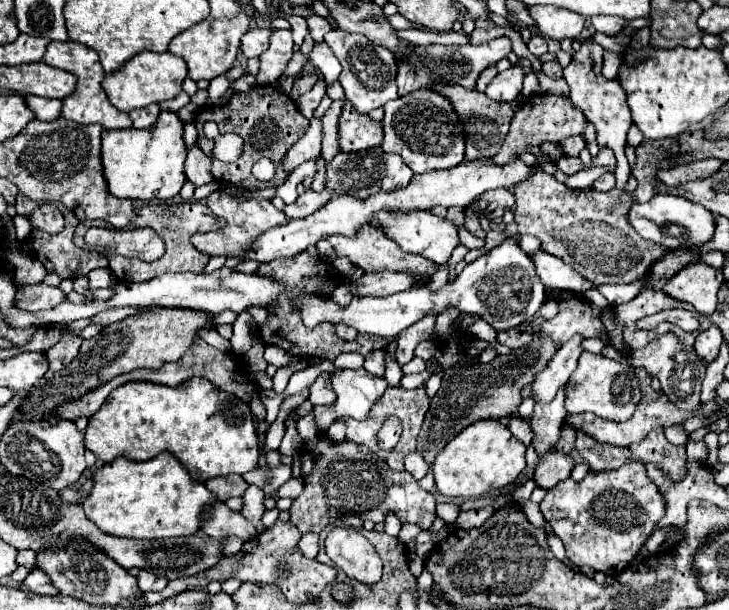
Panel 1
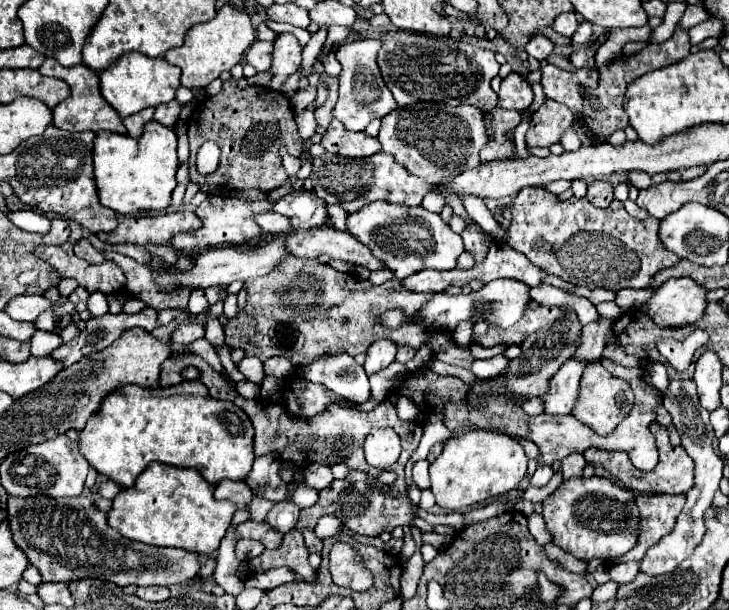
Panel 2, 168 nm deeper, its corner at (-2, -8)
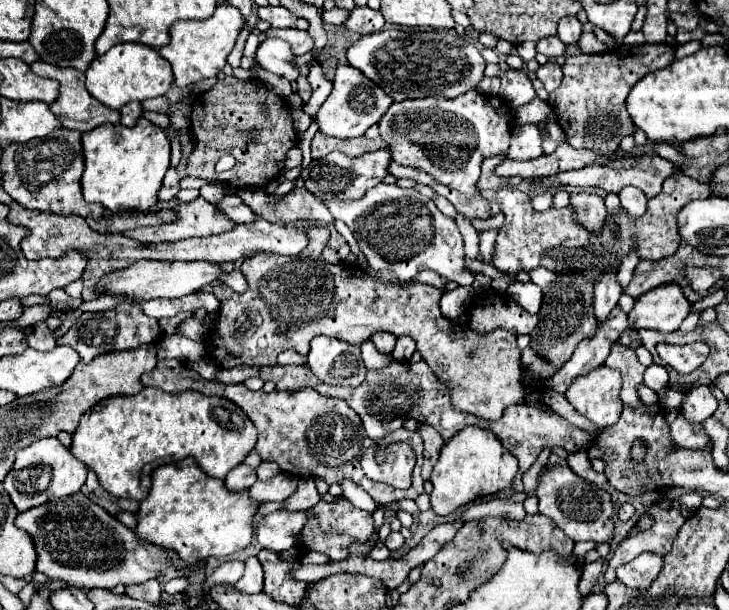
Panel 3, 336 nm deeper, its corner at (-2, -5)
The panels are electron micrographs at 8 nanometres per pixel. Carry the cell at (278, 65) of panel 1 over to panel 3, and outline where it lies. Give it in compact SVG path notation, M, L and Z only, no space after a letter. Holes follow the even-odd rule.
M270 29L266 35L288 41L294 55L304 55L304 53L312 51L312 47L314 47L314 41L310 39L310 35L300 29Z

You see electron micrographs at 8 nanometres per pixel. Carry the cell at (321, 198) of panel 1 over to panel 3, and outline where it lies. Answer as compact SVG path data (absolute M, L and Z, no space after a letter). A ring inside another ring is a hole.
M236 195L234 197L226 197L226 199L218 201L216 205L224 211L224 215L228 215L236 223L254 223L256 221L256 213Z

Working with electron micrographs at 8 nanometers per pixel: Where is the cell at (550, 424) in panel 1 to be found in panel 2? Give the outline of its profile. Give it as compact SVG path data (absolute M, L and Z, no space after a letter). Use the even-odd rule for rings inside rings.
M574 356L568 358L568 362L564 362L564 366L556 372L556 376L550 382L550 392L544 396L546 414L570 414L586 366L588 360L580 360Z

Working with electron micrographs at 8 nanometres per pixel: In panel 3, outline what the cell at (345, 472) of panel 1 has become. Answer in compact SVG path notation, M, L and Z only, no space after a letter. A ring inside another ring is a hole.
M336 497L332 503L318 501L308 513L312 515L312 519L304 525L304 531L300 535L302 545L308 551L318 551L318 553L328 555L332 561L346 559L348 545L354 541L366 541L374 531L372 513L356 509L346 497Z

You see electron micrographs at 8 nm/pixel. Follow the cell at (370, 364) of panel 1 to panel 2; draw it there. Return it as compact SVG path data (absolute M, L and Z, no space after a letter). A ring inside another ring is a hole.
M378 340L374 342L368 352L366 352L366 362L364 362L364 370L368 376L380 372L382 368L386 368L390 362L394 362L396 356L396 344L390 340Z

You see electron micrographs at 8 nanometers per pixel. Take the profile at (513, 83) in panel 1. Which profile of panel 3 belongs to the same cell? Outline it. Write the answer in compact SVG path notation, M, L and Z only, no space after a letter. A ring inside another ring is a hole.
M510 69L502 75L502 87L498 93L510 107L520 107L536 97L532 81L520 69Z

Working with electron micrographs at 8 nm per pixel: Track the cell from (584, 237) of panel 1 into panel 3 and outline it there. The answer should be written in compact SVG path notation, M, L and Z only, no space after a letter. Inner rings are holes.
M674 175L664 181L664 189L660 195L652 197L648 201L648 211L640 219L628 219L628 213L620 209L616 213L616 227L612 223L604 221L604 227L600 235L592 235L592 231L584 231L580 223L576 223L576 211L572 207L562 209L548 209L548 211L536 211L532 209L530 197L512 187L504 187L498 191L496 201L505 215L504 227L498 231L496 249L494 249L494 267L516 275L518 271L530 273L538 265L550 269L550 271L580 271L584 277L592 279L594 283L600 281L600 275L606 275L606 271L612 271L612 263L618 267L622 265L624 255L636 249L640 259L658 261L668 255L674 255L680 237L676 227L676 215L678 211L692 199L706 199L710 197L710 189L704 183L698 183L690 179L688 175ZM612 231L620 231L620 235L612 235Z

